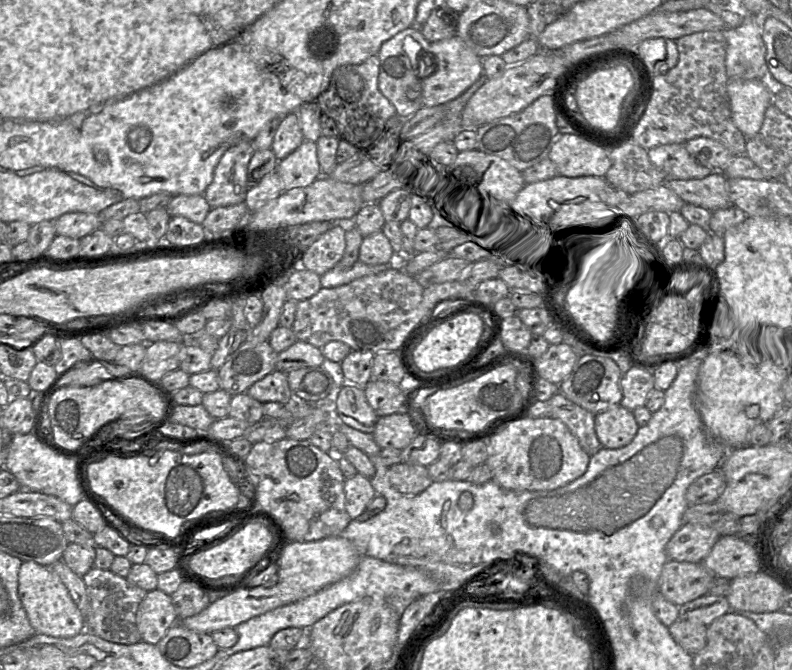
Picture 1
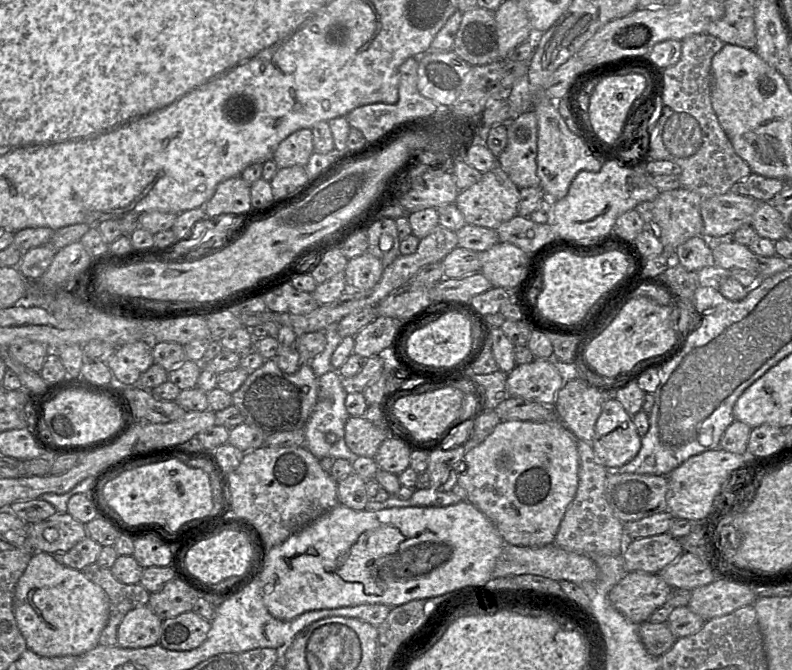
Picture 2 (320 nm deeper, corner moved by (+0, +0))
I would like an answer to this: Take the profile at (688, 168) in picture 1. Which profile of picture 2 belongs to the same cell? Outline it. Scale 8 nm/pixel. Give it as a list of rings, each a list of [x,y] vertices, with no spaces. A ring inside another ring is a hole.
[[[685,188],[660,192],[652,201],[638,204],[634,209],[651,231],[665,247],[665,252],[673,255],[678,246],[694,236],[701,236],[703,221],[700,213],[702,196]]]

